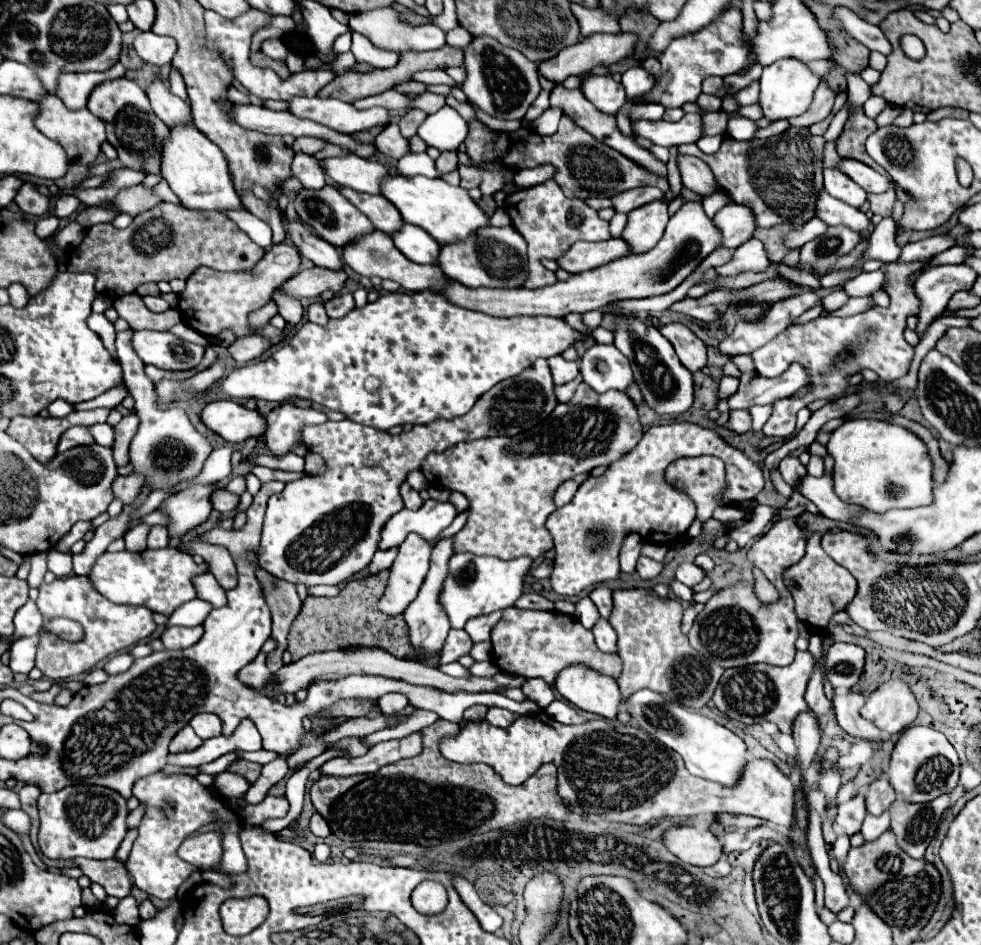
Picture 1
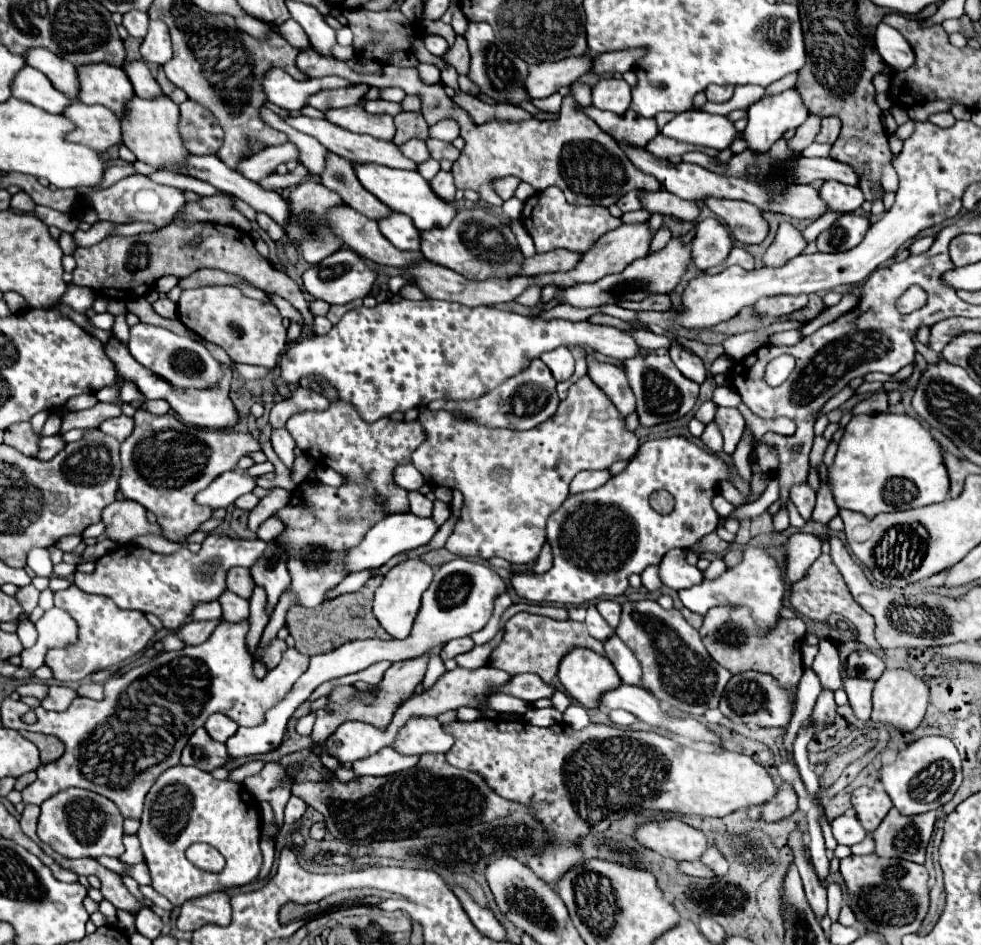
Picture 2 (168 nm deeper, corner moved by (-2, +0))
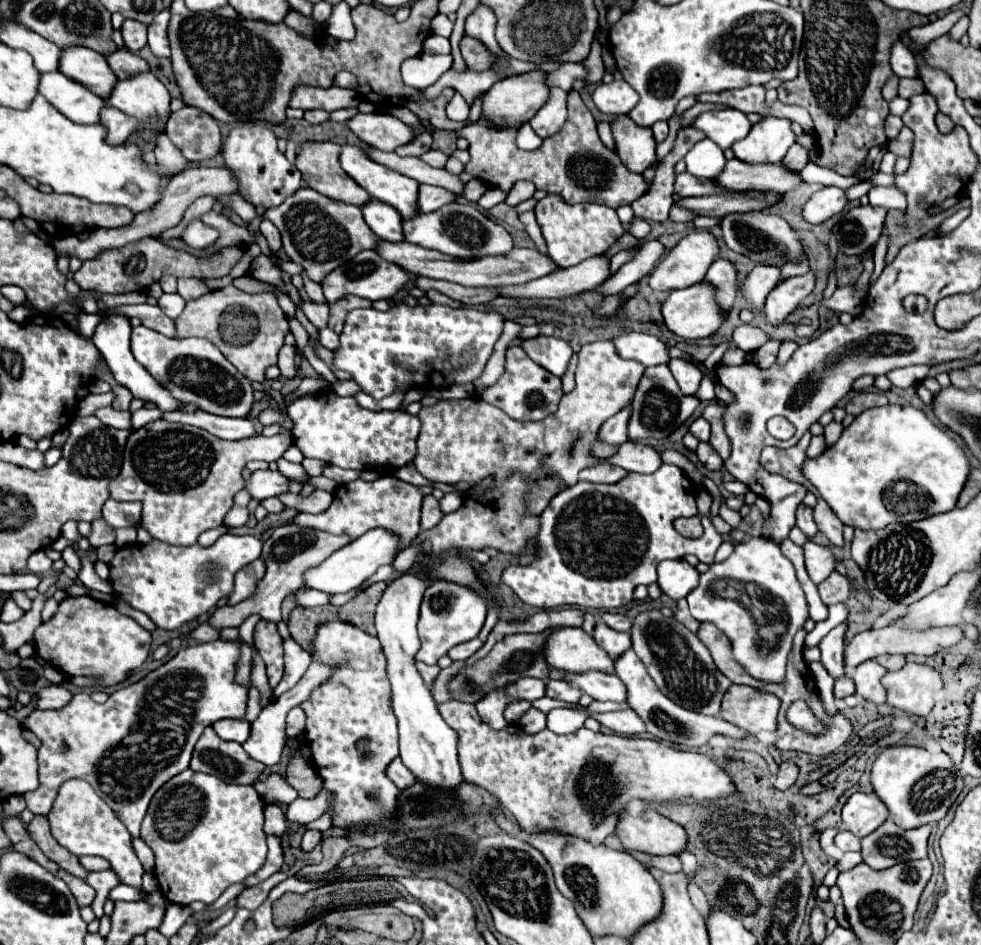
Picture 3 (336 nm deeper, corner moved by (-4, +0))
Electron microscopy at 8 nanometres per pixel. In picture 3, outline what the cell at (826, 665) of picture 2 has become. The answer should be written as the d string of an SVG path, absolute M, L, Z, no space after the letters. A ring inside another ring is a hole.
M848 621L840 623L834 627L822 641L820 641L820 651L822 651L822 665L828 669L832 677L844 675L844 635L848 631Z

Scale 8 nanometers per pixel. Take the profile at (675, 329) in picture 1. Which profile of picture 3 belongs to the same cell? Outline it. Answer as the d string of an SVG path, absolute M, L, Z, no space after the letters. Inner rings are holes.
M672 359L670 361L670 371L672 371L674 379L678 381L680 391L684 395L694 395L698 391L700 381L702 381L702 373L696 365L692 365L684 359Z

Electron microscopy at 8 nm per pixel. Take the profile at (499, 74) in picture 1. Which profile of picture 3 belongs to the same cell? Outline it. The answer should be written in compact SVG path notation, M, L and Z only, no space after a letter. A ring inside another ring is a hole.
M478 5L466 17L466 35L480 39L490 51L496 51L496 55L500 55L500 63L494 63L494 69L502 69L508 63L508 55L500 51L500 45L494 39L494 27L496 27L496 17L488 5Z

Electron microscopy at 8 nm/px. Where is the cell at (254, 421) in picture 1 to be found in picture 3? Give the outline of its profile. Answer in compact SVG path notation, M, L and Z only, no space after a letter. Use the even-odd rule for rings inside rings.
M106 311L104 317L102 317L102 321L98 323L94 335L92 335L92 343L98 347L98 351L100 351L102 357L106 359L106 363L108 363L108 367L110 367L114 379L116 379L120 385L128 387L134 397L156 403L156 407L158 407L160 411L172 411L172 407L176 407L176 405L182 407L182 403L176 403L176 399L172 399L172 397L168 395L168 391L164 391L164 389L160 387L160 383L154 383L152 375L148 375L148 371L144 371L144 369L140 367L140 363L136 363L136 359L132 357L132 353L130 353L130 319L128 319L124 313Z

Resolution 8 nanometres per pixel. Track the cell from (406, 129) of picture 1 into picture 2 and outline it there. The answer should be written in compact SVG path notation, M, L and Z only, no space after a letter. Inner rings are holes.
M412 111L412 113L398 113L394 117L396 123L396 135L394 135L394 143L406 143L408 139L428 139L428 123L424 121L420 111Z

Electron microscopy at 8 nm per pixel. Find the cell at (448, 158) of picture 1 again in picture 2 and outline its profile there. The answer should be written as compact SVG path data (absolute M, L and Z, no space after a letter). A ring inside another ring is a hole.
M438 171L438 175L430 181L430 185L434 185L434 193L442 195L442 199L454 201L456 187L454 187L454 177L450 171Z

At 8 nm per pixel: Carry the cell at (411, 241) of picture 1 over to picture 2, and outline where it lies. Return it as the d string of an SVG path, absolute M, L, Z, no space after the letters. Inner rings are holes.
M392 213L388 219L378 221L382 235L402 251L420 251L420 231L406 215Z

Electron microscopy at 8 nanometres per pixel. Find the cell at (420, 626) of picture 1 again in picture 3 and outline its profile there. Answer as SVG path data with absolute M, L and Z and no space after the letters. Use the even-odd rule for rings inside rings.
M328 621L322 623L316 631L316 637L312 641L312 661L330 665L334 669L332 675L312 691L308 701L300 705L300 709L306 713L304 739L312 751L312 765L316 773L322 777L324 785L316 797L312 799L298 797L296 801L292 801L286 809L288 821L307 825L316 821L320 815L330 813L332 827L360 833L366 831L368 827L378 827L378 831L402 831L404 827L398 819L400 789L386 777L390 761L398 757L398 729L396 717L392 715L390 687L386 677L386 658L380 641L376 637L366 637L366 633L352 623Z

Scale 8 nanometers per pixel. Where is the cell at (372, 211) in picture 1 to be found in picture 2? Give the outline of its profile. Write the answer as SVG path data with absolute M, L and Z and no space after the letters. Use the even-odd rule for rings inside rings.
M330 153L326 171L320 177L322 177L322 185L336 191L342 197L342 201L346 205L354 207L358 213L362 213L374 221L380 221L390 215L390 207L386 207L384 203L378 203L378 199L374 199L374 195L370 195L358 183L354 167L348 159Z

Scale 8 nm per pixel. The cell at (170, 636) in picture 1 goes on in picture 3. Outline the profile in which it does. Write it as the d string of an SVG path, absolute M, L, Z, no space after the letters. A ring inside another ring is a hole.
M284 525L284 527L276 527L272 529L272 535L264 541L264 551L262 551L262 559L266 559L266 575L264 579L258 583L256 591L252 597L248 597L246 601L238 603L236 607L220 607L212 617L210 623L214 627L238 627L248 615L256 613L266 621L274 621L278 623L282 619L280 615L280 605L284 601L286 595L290 595L292 591L300 589L300 575L304 575L304 571L308 567L314 567L316 563L322 563L328 555L332 555L332 551L352 543L354 539L350 539L348 535L332 535L326 531L314 531L310 527L300 527L300 525Z

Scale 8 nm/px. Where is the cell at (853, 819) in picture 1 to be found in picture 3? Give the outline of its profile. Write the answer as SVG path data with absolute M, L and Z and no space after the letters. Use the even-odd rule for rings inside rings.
M840 831L836 835L836 845L842 851L860 851L860 839L856 835L852 835L850 831Z

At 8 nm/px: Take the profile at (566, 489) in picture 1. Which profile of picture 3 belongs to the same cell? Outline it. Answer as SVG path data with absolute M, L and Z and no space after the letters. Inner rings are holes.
M594 465L584 471L580 471L580 481L592 481L592 483L618 483L626 477L626 471L622 467L614 465Z

